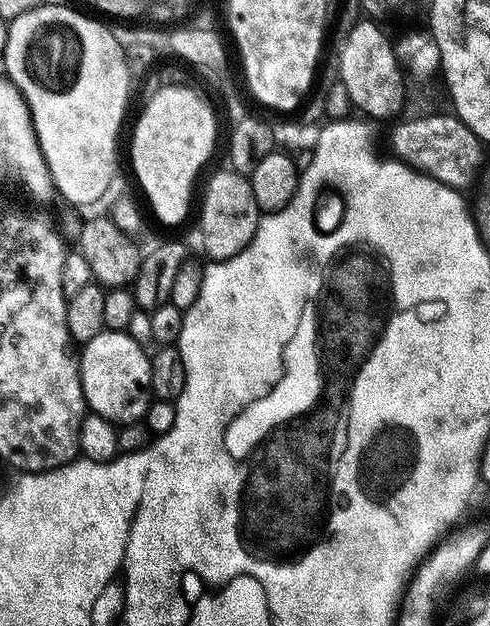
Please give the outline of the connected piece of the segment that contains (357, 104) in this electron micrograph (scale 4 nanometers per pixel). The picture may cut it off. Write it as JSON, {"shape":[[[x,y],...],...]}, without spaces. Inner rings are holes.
{"shape":[[[362,18],[344,36],[342,50],[337,53],[339,74],[341,84],[348,90],[350,103],[357,111],[359,108],[366,116],[386,120],[401,110],[406,100],[406,88],[402,85],[404,74],[394,57],[391,37],[386,37],[373,23],[377,24],[373,19]]]}

